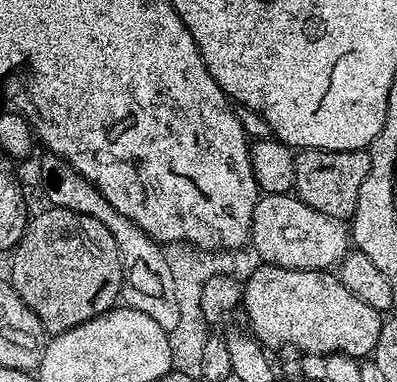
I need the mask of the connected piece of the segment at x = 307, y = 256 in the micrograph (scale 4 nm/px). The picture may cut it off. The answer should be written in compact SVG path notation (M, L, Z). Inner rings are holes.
M295 193L264 194L256 202L252 233L250 235L251 249L256 249L261 263L269 266L281 266L291 270L326 270L339 267L340 261L350 252L350 230L341 219L327 218L322 212L307 206Z

